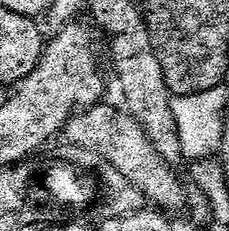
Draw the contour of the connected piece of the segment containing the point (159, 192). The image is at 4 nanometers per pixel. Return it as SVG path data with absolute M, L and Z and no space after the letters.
M101 103L93 105L72 116L62 133L67 144L84 147L108 160L113 167L118 167L130 179L131 183L142 193L145 200L157 210L184 209L186 205L186 189L180 186L173 166L150 143L143 127L123 108L115 109L112 105Z

